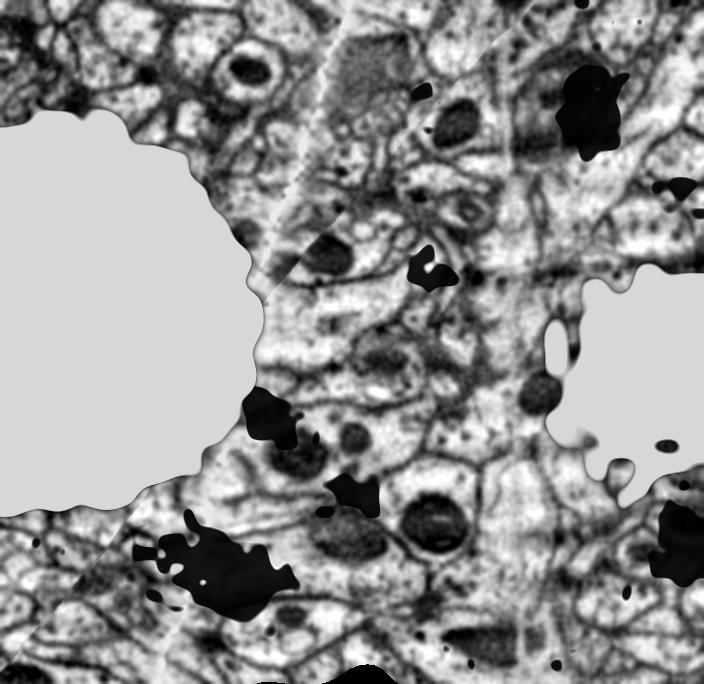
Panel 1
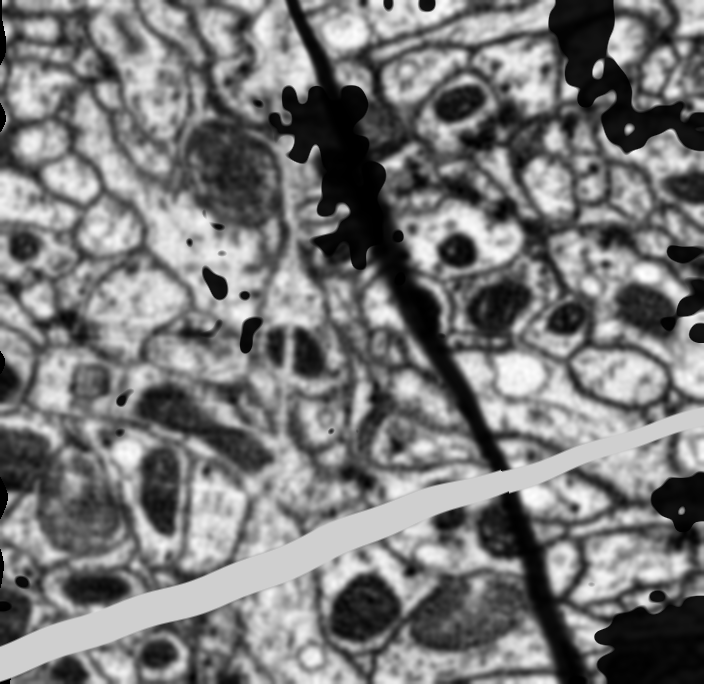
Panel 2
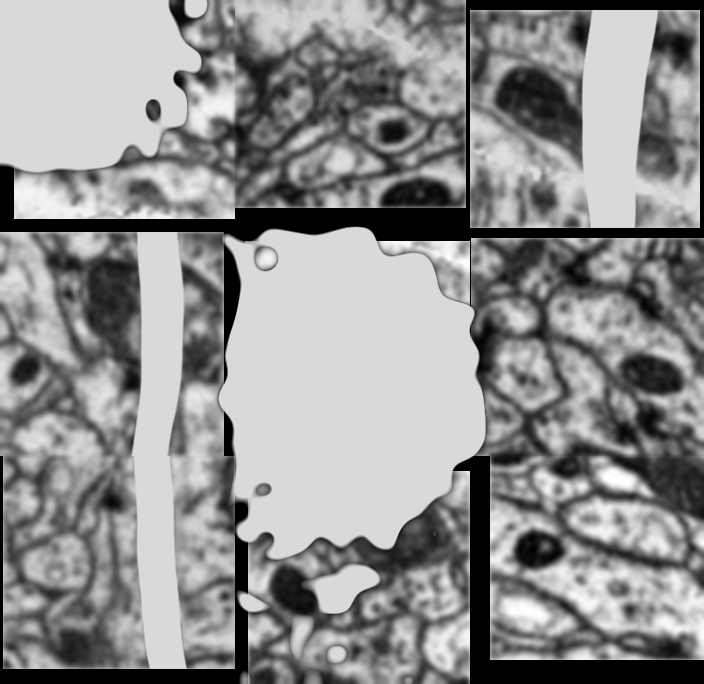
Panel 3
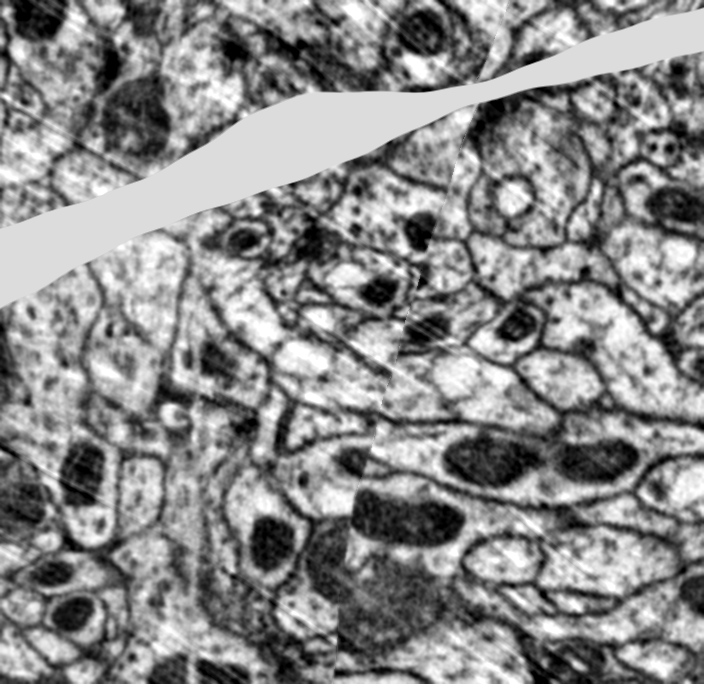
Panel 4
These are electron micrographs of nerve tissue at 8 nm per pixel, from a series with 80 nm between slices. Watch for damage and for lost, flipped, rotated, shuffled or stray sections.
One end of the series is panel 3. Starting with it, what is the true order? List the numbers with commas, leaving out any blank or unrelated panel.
3, 1, 2, 4

